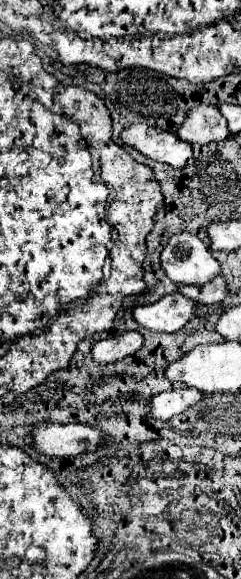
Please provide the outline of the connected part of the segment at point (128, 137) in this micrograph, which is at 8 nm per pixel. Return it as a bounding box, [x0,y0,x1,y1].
[120,124,192,170]

